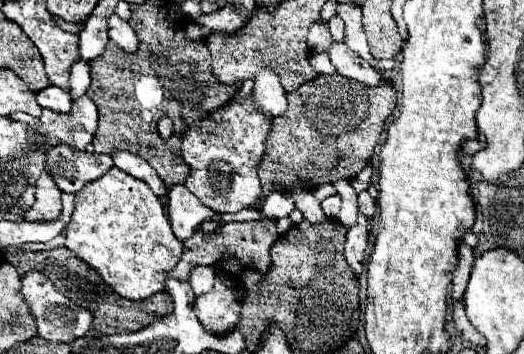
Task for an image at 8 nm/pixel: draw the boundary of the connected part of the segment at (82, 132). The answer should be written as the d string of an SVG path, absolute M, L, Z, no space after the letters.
M81 96L73 102L73 114L53 114L53 120L61 120L61 134L45 134L47 148L65 144L83 152L97 130L97 106L89 96Z

